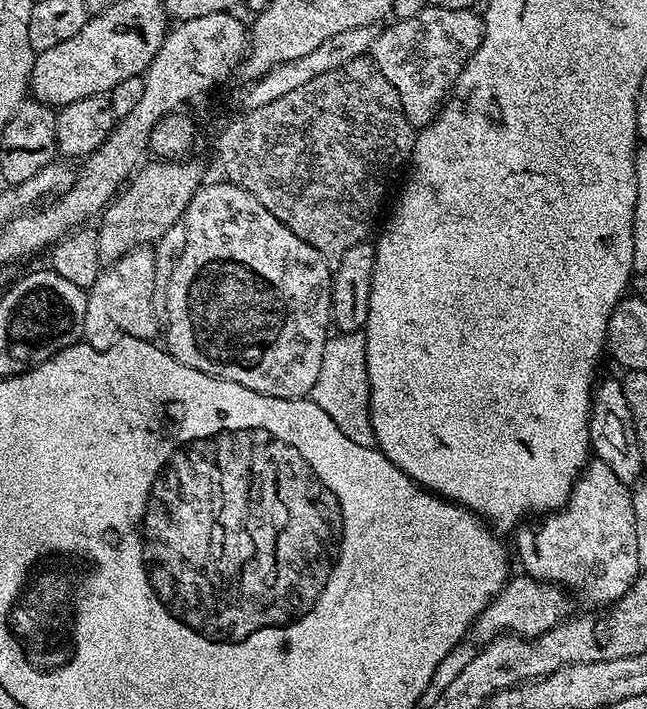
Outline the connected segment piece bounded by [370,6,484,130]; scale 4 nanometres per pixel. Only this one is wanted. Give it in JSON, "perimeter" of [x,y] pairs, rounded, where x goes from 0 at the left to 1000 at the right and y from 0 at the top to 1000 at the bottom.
{"perimeter":[[[658,10],[641,25],[612,28],[575,62],[572,83],[615,127],[624,159],[638,182],[658,179],[680,157],[720,87],[748,56],[748,30],[731,13],[683,14]]]}

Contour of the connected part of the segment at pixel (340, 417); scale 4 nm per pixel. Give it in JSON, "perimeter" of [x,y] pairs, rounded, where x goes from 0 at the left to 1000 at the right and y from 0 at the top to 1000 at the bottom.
{"perimeter":[[[527,468],[515,472],[504,482],[498,499],[498,522],[491,522],[491,539],[485,539],[481,564],[510,590],[516,590],[516,601],[541,618],[541,623],[553,623],[553,629],[581,630],[581,614],[575,599],[575,585],[569,577],[572,567],[572,544],[566,522],[566,482],[561,468]]]}

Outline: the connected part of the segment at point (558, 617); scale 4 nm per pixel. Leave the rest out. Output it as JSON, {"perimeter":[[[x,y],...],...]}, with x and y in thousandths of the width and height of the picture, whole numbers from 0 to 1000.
{"perimeter":[[[815,810],[802,811],[793,811],[776,834],[737,869],[733,893],[736,891],[742,906],[753,906],[765,897],[781,894],[805,900],[836,897],[844,889],[850,889],[858,880],[873,873],[872,846],[855,825],[838,818],[827,818]]]}

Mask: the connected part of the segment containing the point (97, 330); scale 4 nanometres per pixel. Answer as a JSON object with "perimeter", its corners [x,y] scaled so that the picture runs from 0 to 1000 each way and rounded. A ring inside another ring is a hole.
{"perimeter":[[[233,348],[209,350],[189,364],[172,368],[156,382],[145,403],[134,408],[128,484],[162,496],[165,491],[176,489],[187,474],[229,477],[236,472],[233,468],[240,465],[244,450],[235,432],[241,364],[243,357]]]}

